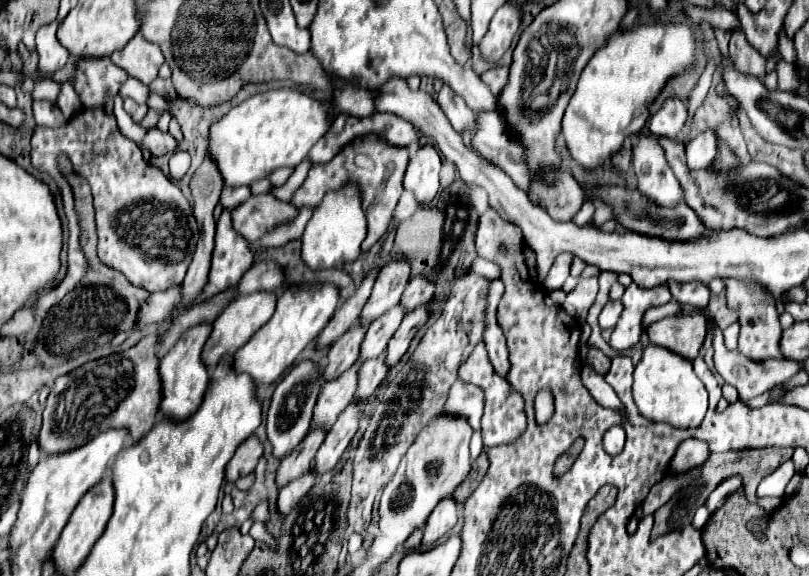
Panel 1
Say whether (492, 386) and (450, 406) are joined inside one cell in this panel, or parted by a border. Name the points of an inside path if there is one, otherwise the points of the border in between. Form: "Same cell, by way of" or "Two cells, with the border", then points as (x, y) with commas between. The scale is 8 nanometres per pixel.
Two cells, with the border (458, 379), (467, 381), (471, 384), (479, 385), (479, 388), (483, 389), (485, 407), (483, 417), (481, 420), (480, 429)

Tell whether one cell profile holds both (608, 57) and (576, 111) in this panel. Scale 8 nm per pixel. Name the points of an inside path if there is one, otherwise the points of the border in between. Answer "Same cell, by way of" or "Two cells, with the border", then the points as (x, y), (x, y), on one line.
Same cell, by way of (597, 86)

